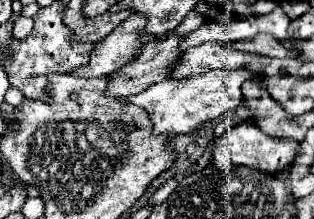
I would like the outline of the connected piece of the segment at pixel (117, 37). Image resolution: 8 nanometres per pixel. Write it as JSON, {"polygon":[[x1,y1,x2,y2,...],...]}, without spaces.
{"polygon":[[128,16,108,38,100,40,94,44,94,50,90,54,88,64,72,68,72,76,82,76,82,78,100,78,112,74,128,56,134,56,140,50,140,34,136,28,144,24,144,16]]}

